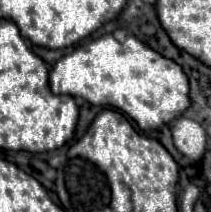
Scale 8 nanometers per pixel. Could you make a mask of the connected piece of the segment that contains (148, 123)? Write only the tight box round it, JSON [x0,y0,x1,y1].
[50,35,190,131]

